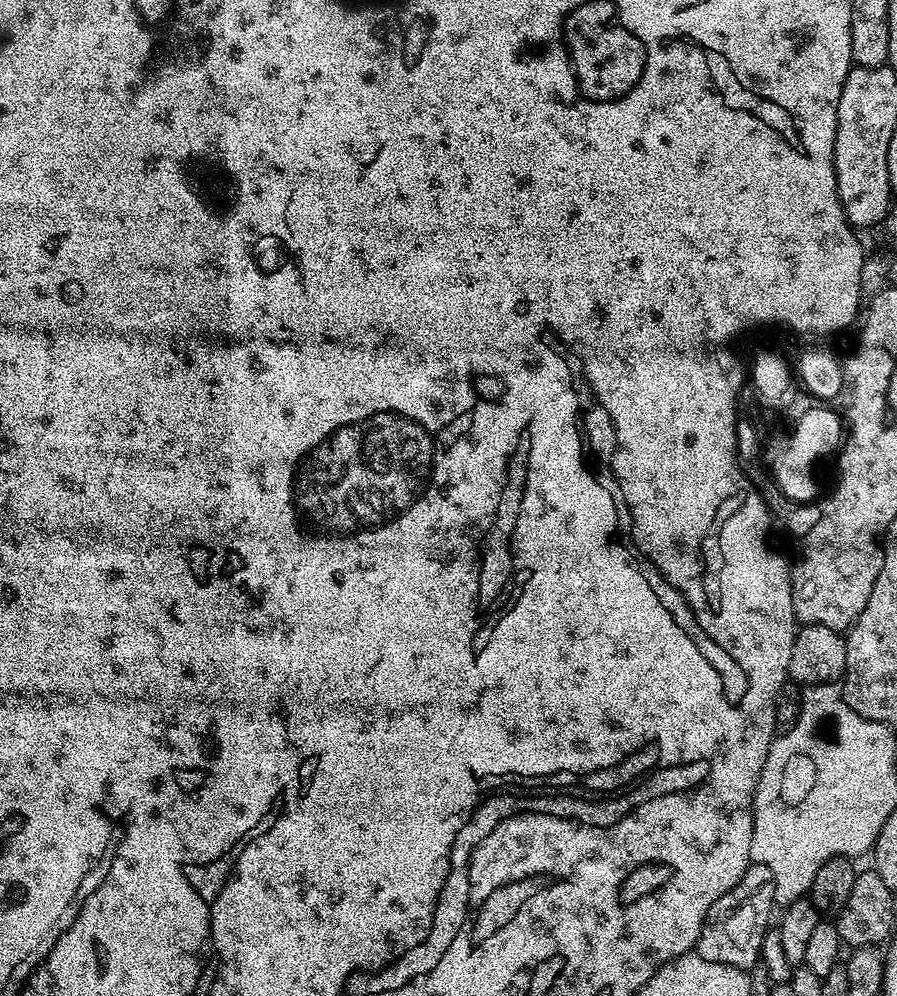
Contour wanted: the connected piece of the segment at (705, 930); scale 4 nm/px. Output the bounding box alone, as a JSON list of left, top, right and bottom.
[695,864,777,970]

